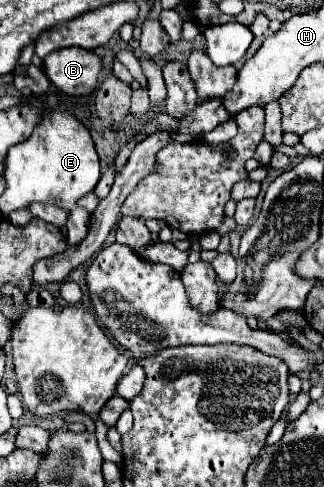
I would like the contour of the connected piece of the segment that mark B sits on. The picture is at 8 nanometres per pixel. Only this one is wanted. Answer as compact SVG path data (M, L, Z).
M64 48L44 58L42 72L64 94L90 94L98 84L100 56L84 48Z

